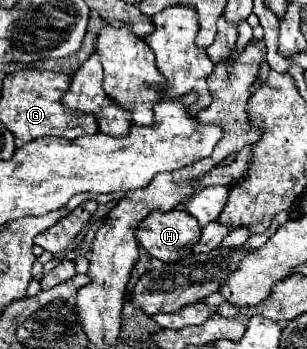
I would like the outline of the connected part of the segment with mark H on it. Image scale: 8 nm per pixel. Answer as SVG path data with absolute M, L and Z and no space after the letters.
M171 210L167 214L151 212L149 218L145 218L137 230L139 244L149 252L149 256L159 258L163 262L177 262L185 258L195 246L195 242L199 242L199 238L201 238L201 226L185 210Z

